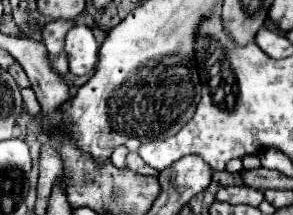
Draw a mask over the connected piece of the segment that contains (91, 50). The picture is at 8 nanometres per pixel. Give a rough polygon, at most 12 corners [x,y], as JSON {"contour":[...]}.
{"contour":[[88,25],[66,35],[68,67],[86,75],[98,59],[98,41]]}

